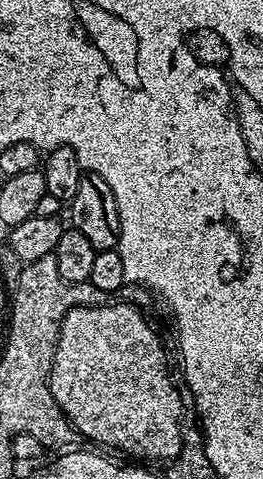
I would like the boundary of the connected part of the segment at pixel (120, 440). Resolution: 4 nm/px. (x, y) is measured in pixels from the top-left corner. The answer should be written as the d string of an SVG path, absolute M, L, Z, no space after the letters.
M119 301L67 311L51 363L50 392L80 437L117 448L137 460L169 462L178 456L183 445L180 439L183 406L173 387L165 350L144 316L142 309Z

